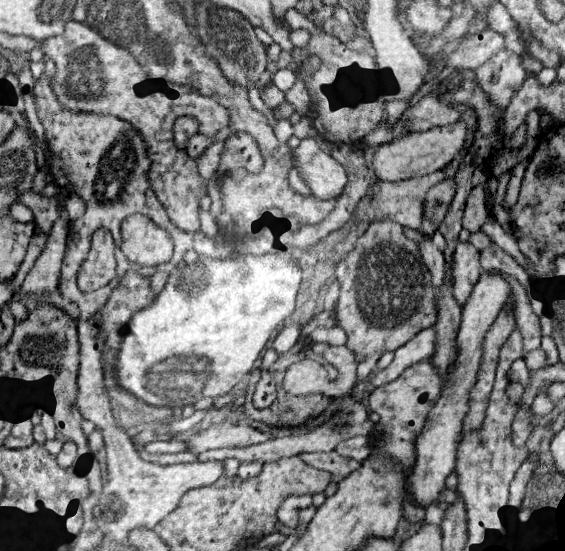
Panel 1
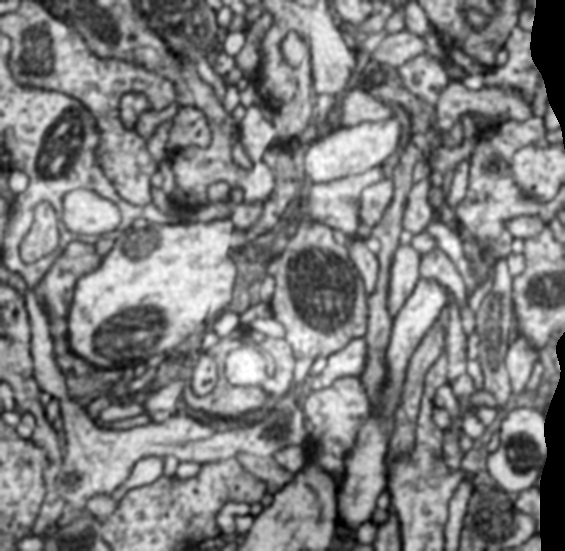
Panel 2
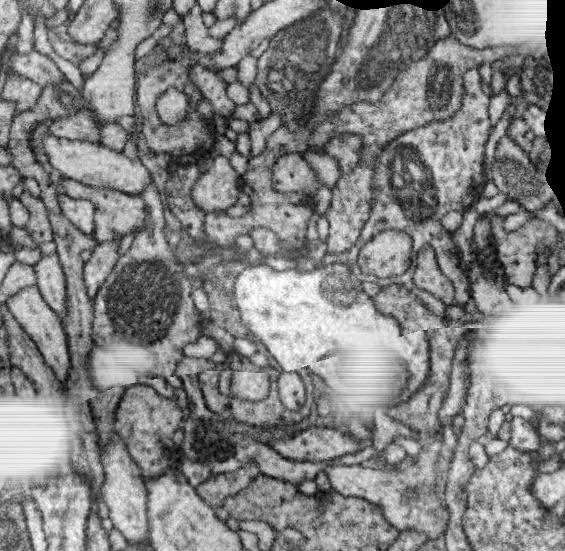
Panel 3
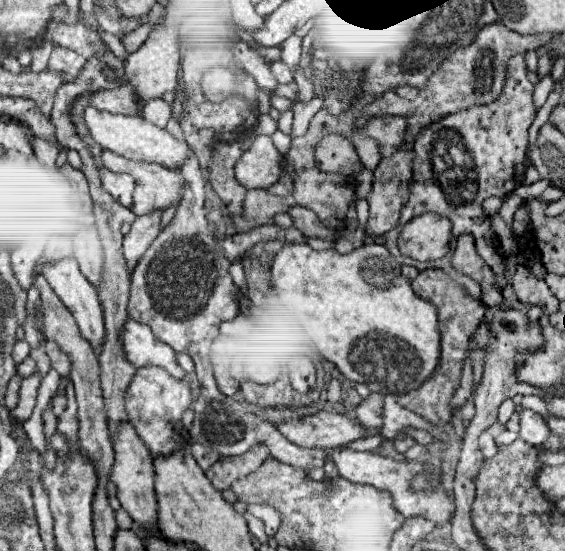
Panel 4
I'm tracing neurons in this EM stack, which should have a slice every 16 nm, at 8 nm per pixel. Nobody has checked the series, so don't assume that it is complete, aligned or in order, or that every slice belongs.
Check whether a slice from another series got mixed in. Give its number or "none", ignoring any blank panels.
none

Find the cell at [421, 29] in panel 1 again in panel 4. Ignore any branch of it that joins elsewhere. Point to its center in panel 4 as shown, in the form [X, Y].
[135, 1]

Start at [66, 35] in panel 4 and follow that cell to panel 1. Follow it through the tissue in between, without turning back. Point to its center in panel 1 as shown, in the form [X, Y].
[473, 52]

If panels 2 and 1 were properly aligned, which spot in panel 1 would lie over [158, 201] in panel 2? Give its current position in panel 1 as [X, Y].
[206, 227]

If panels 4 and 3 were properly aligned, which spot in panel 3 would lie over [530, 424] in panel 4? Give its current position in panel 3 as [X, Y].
[520, 432]

